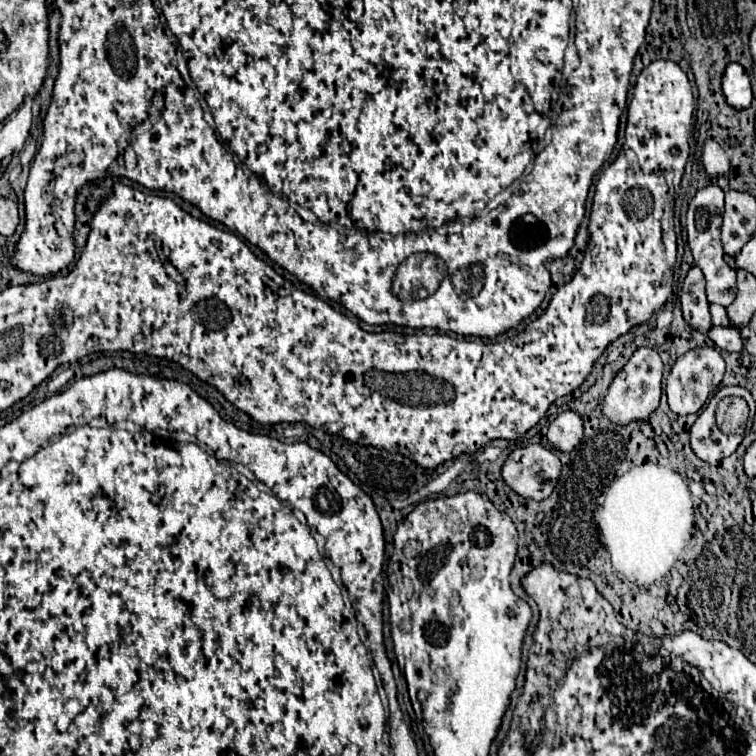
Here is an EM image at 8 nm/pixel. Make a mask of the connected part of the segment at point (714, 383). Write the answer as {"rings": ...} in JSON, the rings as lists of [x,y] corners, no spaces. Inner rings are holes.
{"rings":[[[694,348],[680,356],[668,376],[666,384],[666,394],[668,394],[668,404],[670,410],[676,414],[696,414],[708,400],[708,396],[720,386],[722,376],[724,376],[724,358],[716,348]]]}

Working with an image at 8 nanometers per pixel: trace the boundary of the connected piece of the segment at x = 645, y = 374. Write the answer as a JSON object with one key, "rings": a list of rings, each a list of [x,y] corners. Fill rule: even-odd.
{"rings":[[[638,348],[628,360],[628,364],[616,374],[616,378],[608,386],[608,392],[602,404],[604,416],[618,426],[626,426],[638,420],[648,420],[648,416],[658,408],[658,396],[662,394],[662,386],[660,386],[662,372],[664,372],[664,364],[658,352],[650,348]]]}

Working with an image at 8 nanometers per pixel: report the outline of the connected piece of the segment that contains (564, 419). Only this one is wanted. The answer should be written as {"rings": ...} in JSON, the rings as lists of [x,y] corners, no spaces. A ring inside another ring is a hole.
{"rings":[[[572,410],[558,414],[556,420],[550,422],[546,438],[552,448],[560,452],[572,452],[584,438],[584,426],[582,426],[580,414]]]}

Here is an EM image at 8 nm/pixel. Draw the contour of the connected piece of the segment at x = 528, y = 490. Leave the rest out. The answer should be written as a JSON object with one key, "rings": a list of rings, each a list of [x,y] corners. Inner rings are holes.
{"rings":[[[540,444],[516,448],[502,468],[506,484],[516,494],[532,500],[548,498],[556,488],[560,474],[562,464],[558,456]]]}

